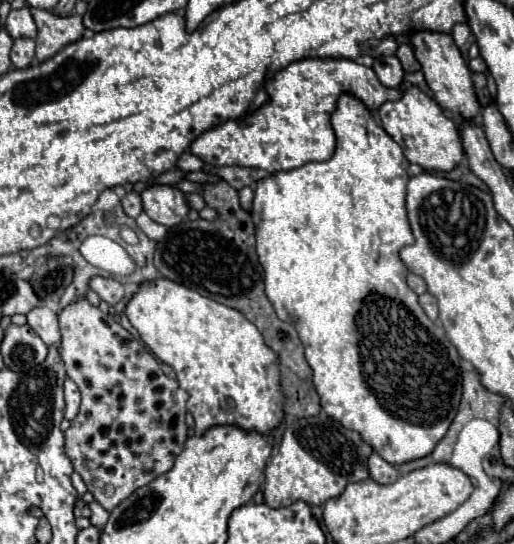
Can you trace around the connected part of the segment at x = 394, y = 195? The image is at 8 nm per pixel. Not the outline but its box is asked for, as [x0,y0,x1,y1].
[252,95,462,465]

